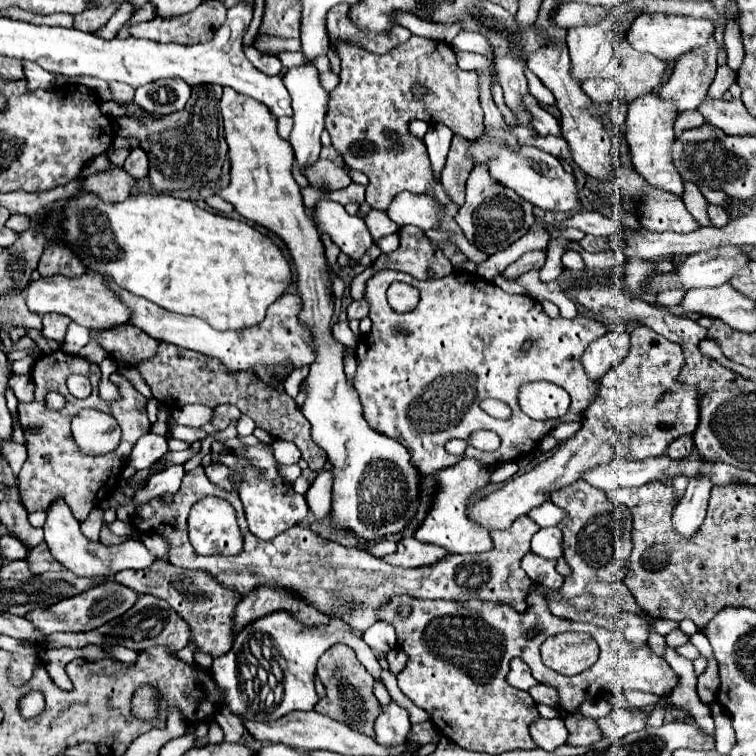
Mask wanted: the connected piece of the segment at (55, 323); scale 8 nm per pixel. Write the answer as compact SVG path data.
M43 315L43 335L47 339L61 343L65 339L65 331L69 323L71 319L67 319L65 315Z

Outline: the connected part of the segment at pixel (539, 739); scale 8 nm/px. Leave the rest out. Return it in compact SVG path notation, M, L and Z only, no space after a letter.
M539 717L535 723L531 723L529 733L531 733L533 741L537 743L537 747L541 747L545 751L553 751L559 745L563 745L567 741L567 735L569 735L559 717L555 717L555 719Z

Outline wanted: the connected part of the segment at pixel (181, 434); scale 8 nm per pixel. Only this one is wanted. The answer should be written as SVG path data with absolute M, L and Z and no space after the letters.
M171 425L171 437L181 439L185 443L195 443L195 441L205 441L207 439L207 431L205 429L193 429L193 427L183 427L183 425Z

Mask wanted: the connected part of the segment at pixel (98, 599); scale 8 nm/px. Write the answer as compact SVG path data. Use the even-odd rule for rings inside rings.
M107 579L107 581L91 587L89 591L83 591L83 593L79 593L75 597L69 597L69 599L63 599L63 601L55 603L53 607L47 607L47 609L41 609L41 611L29 611L27 619L31 623L35 623L35 627L39 627L45 635L63 633L63 631L83 633L87 629L101 627L103 623L123 615L125 611L129 611L135 605L137 597L139 595L135 591L131 591L129 587L125 587L121 583L115 583L113 579Z

